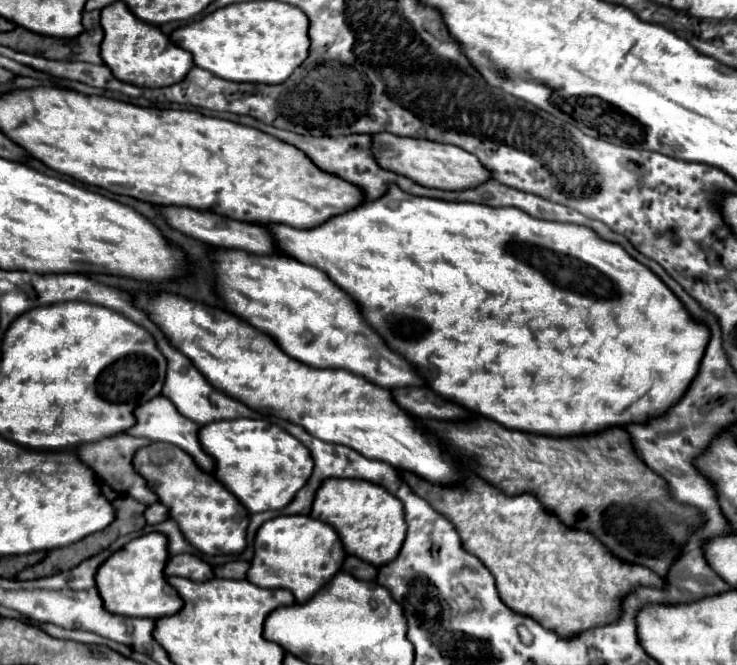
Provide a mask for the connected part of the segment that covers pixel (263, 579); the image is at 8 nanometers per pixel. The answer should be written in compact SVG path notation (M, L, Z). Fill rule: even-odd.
M277 516L267 520L255 536L255 556L247 580L261 588L287 588L299 604L307 602L339 570L345 558L339 534L311 516Z

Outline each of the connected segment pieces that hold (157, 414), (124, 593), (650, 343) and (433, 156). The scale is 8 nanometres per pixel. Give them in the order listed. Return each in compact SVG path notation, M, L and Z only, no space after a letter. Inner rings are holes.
M155 396L153 400L147 400L147 404L141 404L139 408L135 408L135 418L137 418L137 424L135 428L131 428L131 432L127 434L133 434L133 436L143 436L143 438L149 438L149 440L155 440L155 442L169 442L169 444L175 444L179 448L183 448L187 454L193 456L193 460L205 470L205 472L213 472L215 470L215 460L203 452L203 446L199 442L199 424L191 422L189 418L181 416L177 412L177 408L173 406L171 400L167 400L165 396Z
M151 532L139 536L117 550L109 560L105 560L95 576L99 594L109 612L123 616L143 616L143 618L163 618L177 614L183 608L183 600L177 590L165 578L165 566L169 560L167 536L161 532Z
M389 186L383 198L363 202L351 212L335 216L317 228L295 230L285 224L267 228L271 228L271 232L275 232L279 240L283 240L283 248L287 248L287 252L291 252L295 260L321 268L333 278L333 282L339 284L339 288L351 294L361 304L365 320L393 350L401 352L419 372L425 374L427 382L431 384L431 390L511 430L553 438L569 438L599 434L615 426L647 424L655 416L663 416L663 412L675 406L675 402L679 402L681 396L689 390L689 384L699 372L709 342L709 328L691 318L683 302L659 280L659 276L653 274L647 266L633 260L619 244L599 240L599 236L595 236L589 228L537 220L517 208L503 210L469 202L443 202L413 196L401 192L397 186Z
M375 134L375 158L379 164L391 172L397 172L401 176L407 176L409 180L427 186L427 188L439 188L439 190L471 190L487 180L491 180L491 172L479 162L477 156L469 154L467 150L459 146L429 142L423 138L401 138L395 134Z

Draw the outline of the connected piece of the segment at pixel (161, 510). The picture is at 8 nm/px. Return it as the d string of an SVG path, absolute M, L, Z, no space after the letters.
M161 502L151 504L151 506L145 510L145 520L147 520L147 524L161 524L161 522L165 522L167 518L169 518L169 510L167 510Z

